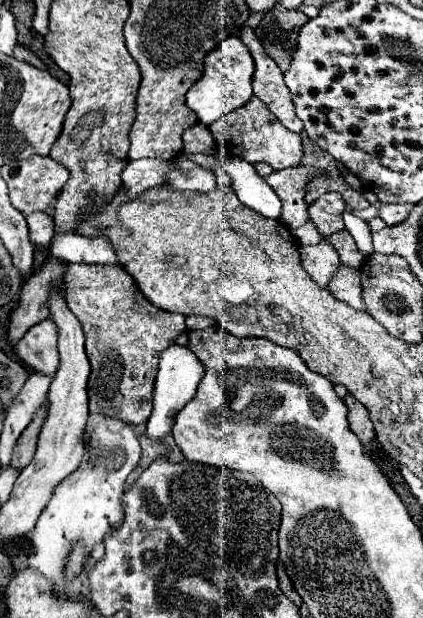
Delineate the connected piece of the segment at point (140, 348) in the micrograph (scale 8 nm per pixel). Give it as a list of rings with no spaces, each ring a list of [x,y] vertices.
[[[67,265],[65,299],[87,337],[85,351],[91,361],[91,413],[103,413],[129,425],[147,423],[159,355],[185,331],[185,317],[157,309],[147,301],[133,277],[121,265]]]

